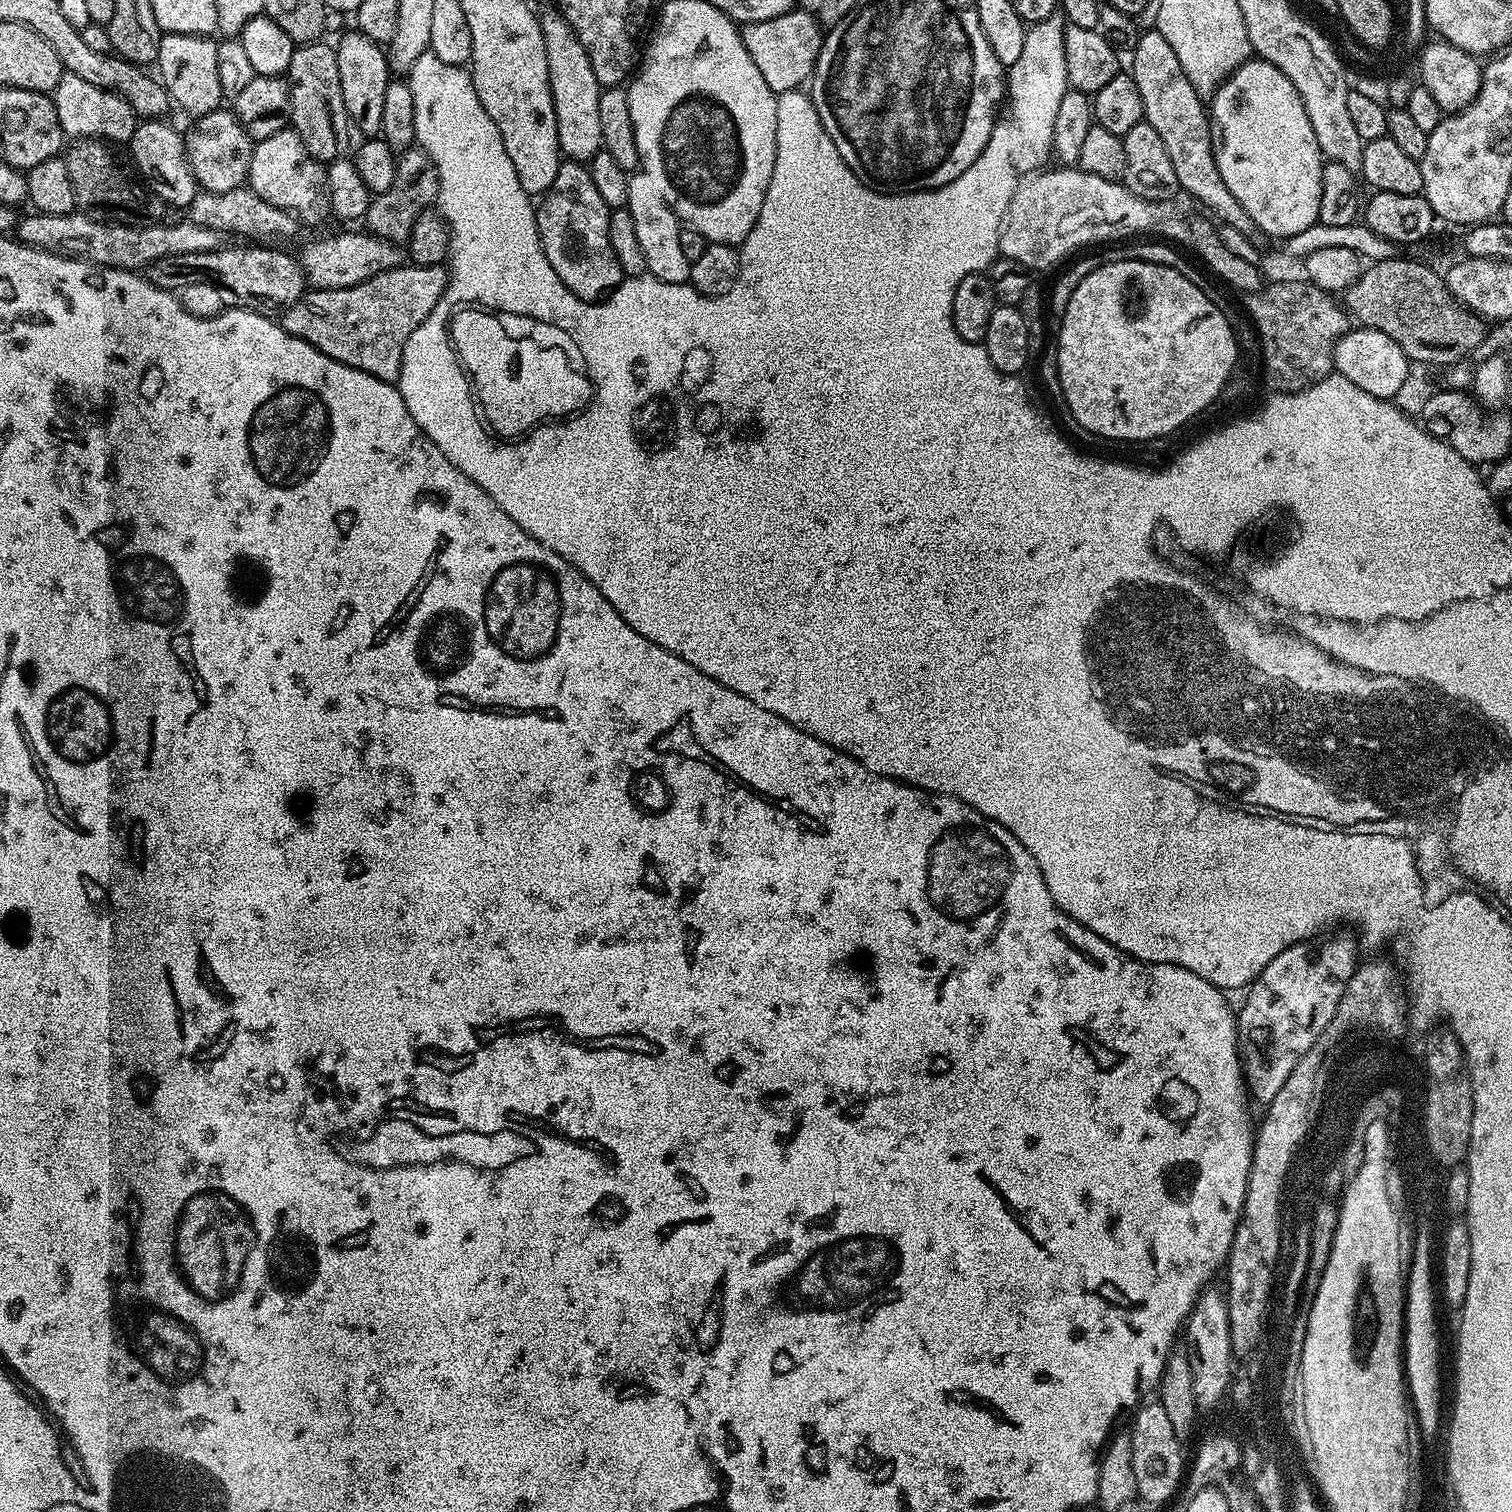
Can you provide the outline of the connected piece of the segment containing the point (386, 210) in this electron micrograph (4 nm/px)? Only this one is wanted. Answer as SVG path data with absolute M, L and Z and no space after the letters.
M413 146L397 159L394 182L390 190L373 195L368 204L366 217L367 231L373 236L381 236L383 240L393 242L407 241L410 230L414 226L414 218L422 214L422 210L433 207L436 204L436 195L440 189L438 170L434 162L419 147Z

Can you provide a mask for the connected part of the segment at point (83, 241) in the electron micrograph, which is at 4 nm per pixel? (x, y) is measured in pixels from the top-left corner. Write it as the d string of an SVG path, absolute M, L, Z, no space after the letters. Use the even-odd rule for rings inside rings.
M80 210L66 214L33 211L31 215L21 215L16 221L14 236L20 243L41 248L43 252L52 252L55 256L66 256L70 260L101 264L104 268L143 270L155 260L167 256L212 252L222 244L221 233L193 224L188 218L181 219L180 224L174 226L158 223L139 228L102 220Z

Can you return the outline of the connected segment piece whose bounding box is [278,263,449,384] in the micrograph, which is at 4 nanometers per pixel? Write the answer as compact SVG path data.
M409 263L407 266L391 268L382 274L374 274L374 278L370 278L366 282L362 282L358 286L350 286L342 290L308 290L301 296L298 302L294 302L294 306L290 306L279 317L278 322L290 334L294 334L294 338L302 338L302 342L310 342L310 346L314 346L322 354L326 354L330 358L334 358L334 362L342 362L346 366L350 366L354 370L362 370L366 374L370 374L374 378L378 378L387 384L396 384L400 378L400 367L402 366L402 350L406 346L406 338L410 338L410 334L414 334L414 330L418 326L422 326L422 322L426 322L426 318L434 310L434 306L438 306L438 302L442 298L442 294L448 288L449 271L444 264L431 264L430 266L422 266L421 264Z

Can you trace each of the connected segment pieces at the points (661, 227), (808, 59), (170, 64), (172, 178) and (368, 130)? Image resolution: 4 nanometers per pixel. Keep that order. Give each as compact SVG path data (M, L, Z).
M637 170L629 175L626 207L630 210L630 218L634 218L634 231L638 233L638 242L642 245L642 254L646 254L647 275L671 284L689 283L692 278L692 263L682 254L682 241L678 239L682 227L681 222L666 202L666 198L662 198L659 187L654 186L653 180L643 170Z
M793 10L782 14L782 18L770 18L770 22L754 22L740 28L740 37L750 54L754 58L754 66L766 78L766 86L777 94L795 92L800 84L811 77L816 68L816 59L820 47L824 45L825 33L822 25L811 11L800 12Z
M165 32L158 42L154 64L160 67L158 79L167 90L171 103L189 112L192 118L215 112L225 103L222 82L218 78L218 43L212 36Z
M148 118L137 123L130 141L130 160L140 179L147 184L149 192L158 194L158 198L162 198L162 202L169 209L187 210L194 202L198 185L190 170L190 162L186 158L181 129L176 129L166 121L164 118Z
M351 30L340 41L335 41L338 58L338 78L342 78L342 102L346 102L348 119L372 138L380 132L382 105L386 99L386 86L390 79L388 57L385 49L359 30Z

